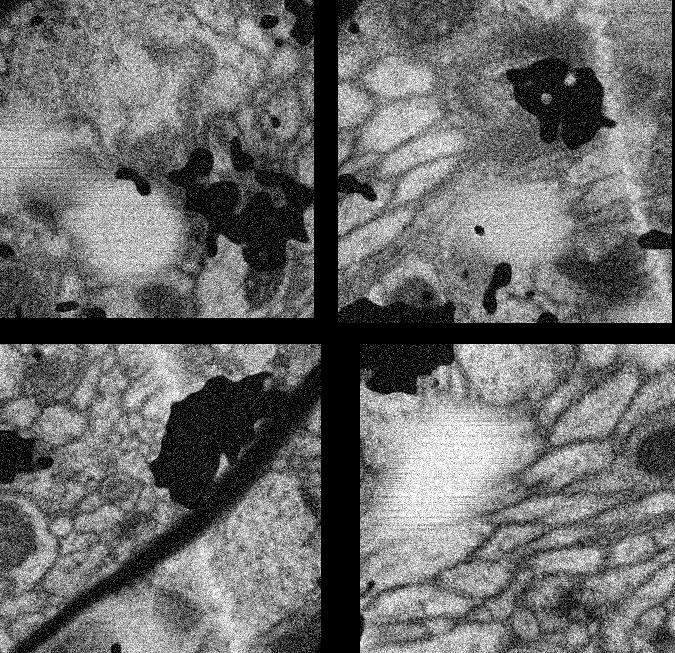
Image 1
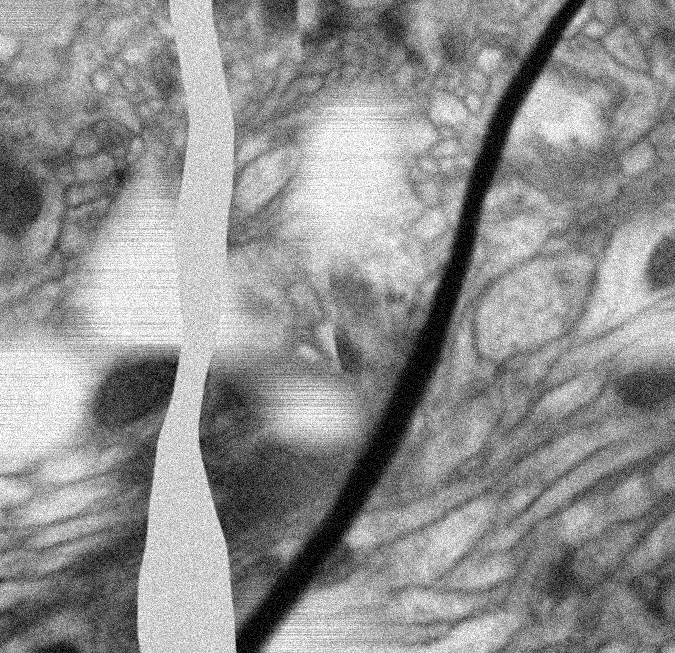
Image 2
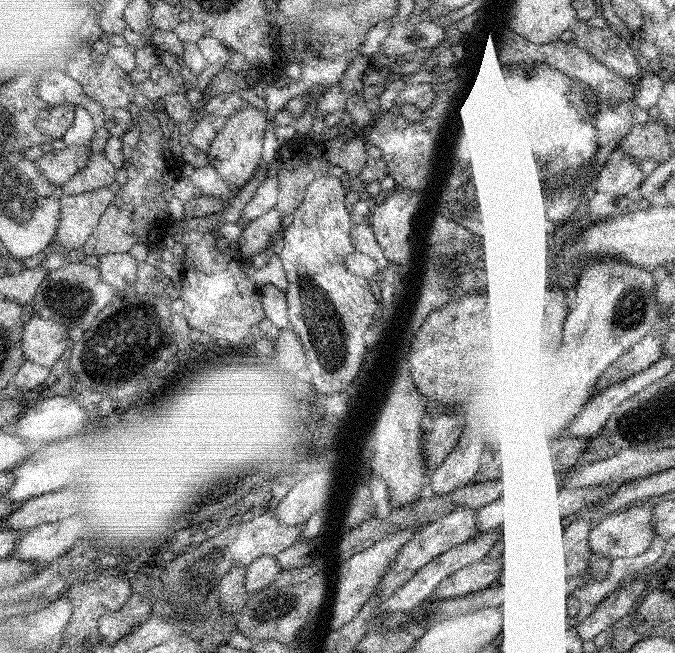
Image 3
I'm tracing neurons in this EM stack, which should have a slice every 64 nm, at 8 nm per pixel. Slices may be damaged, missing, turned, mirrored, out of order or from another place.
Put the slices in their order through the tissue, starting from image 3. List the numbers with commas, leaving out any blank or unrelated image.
3, 2, 1

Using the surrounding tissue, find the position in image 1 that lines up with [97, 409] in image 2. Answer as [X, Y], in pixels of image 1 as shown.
[387, 19]

